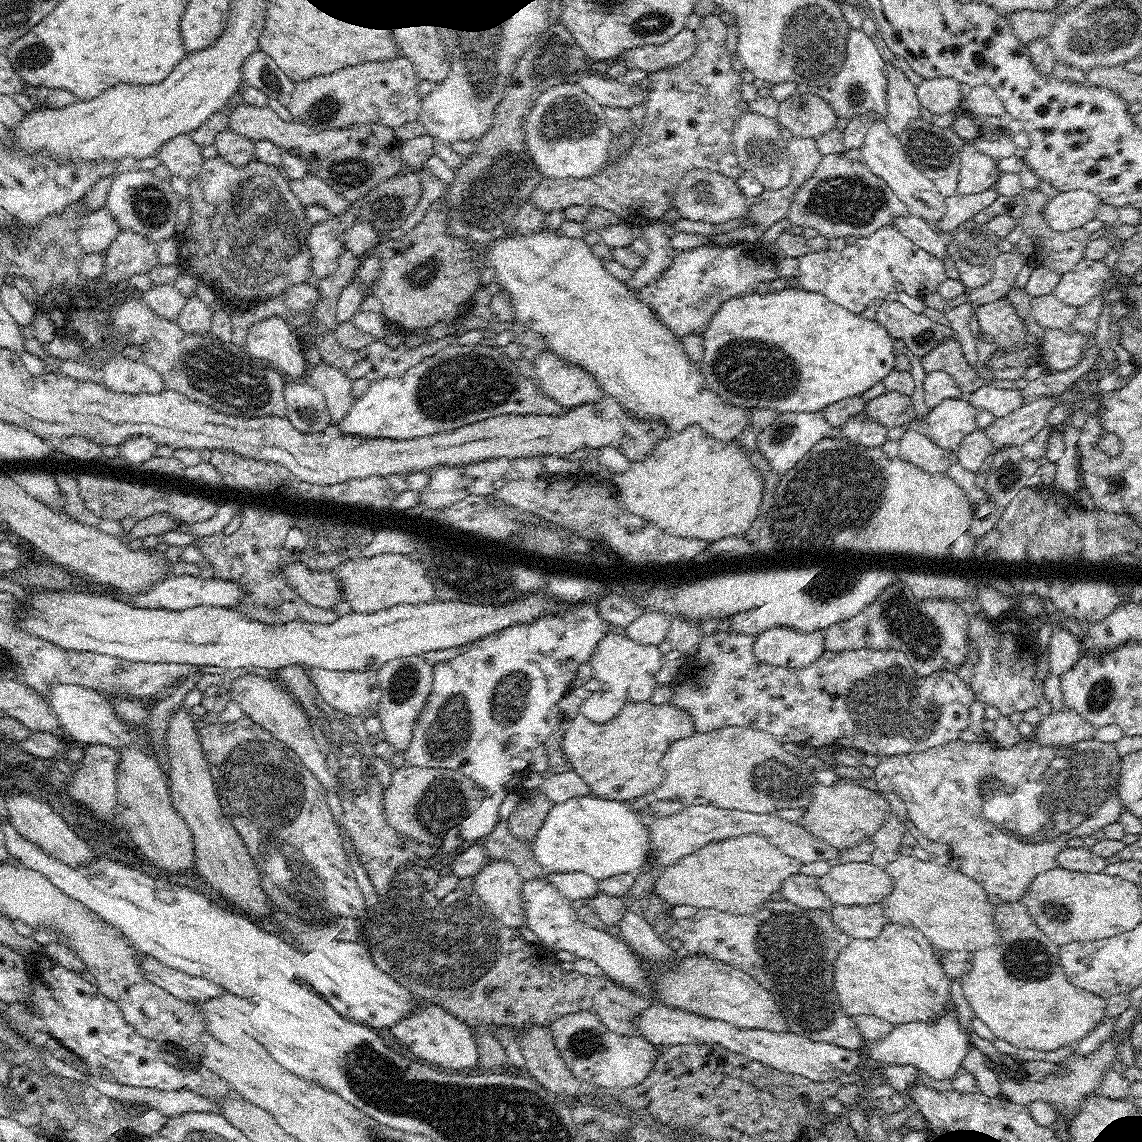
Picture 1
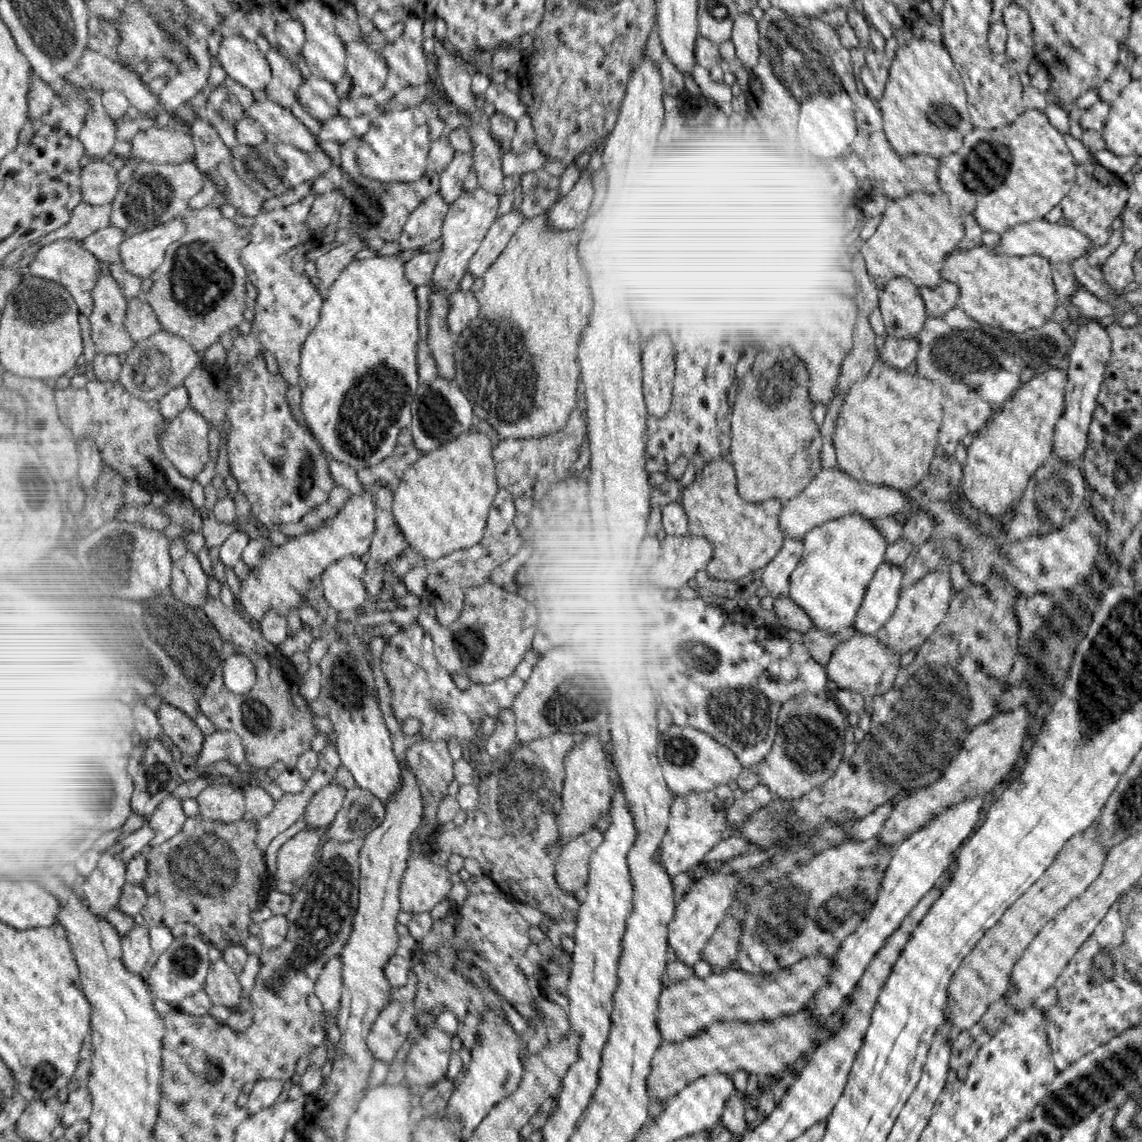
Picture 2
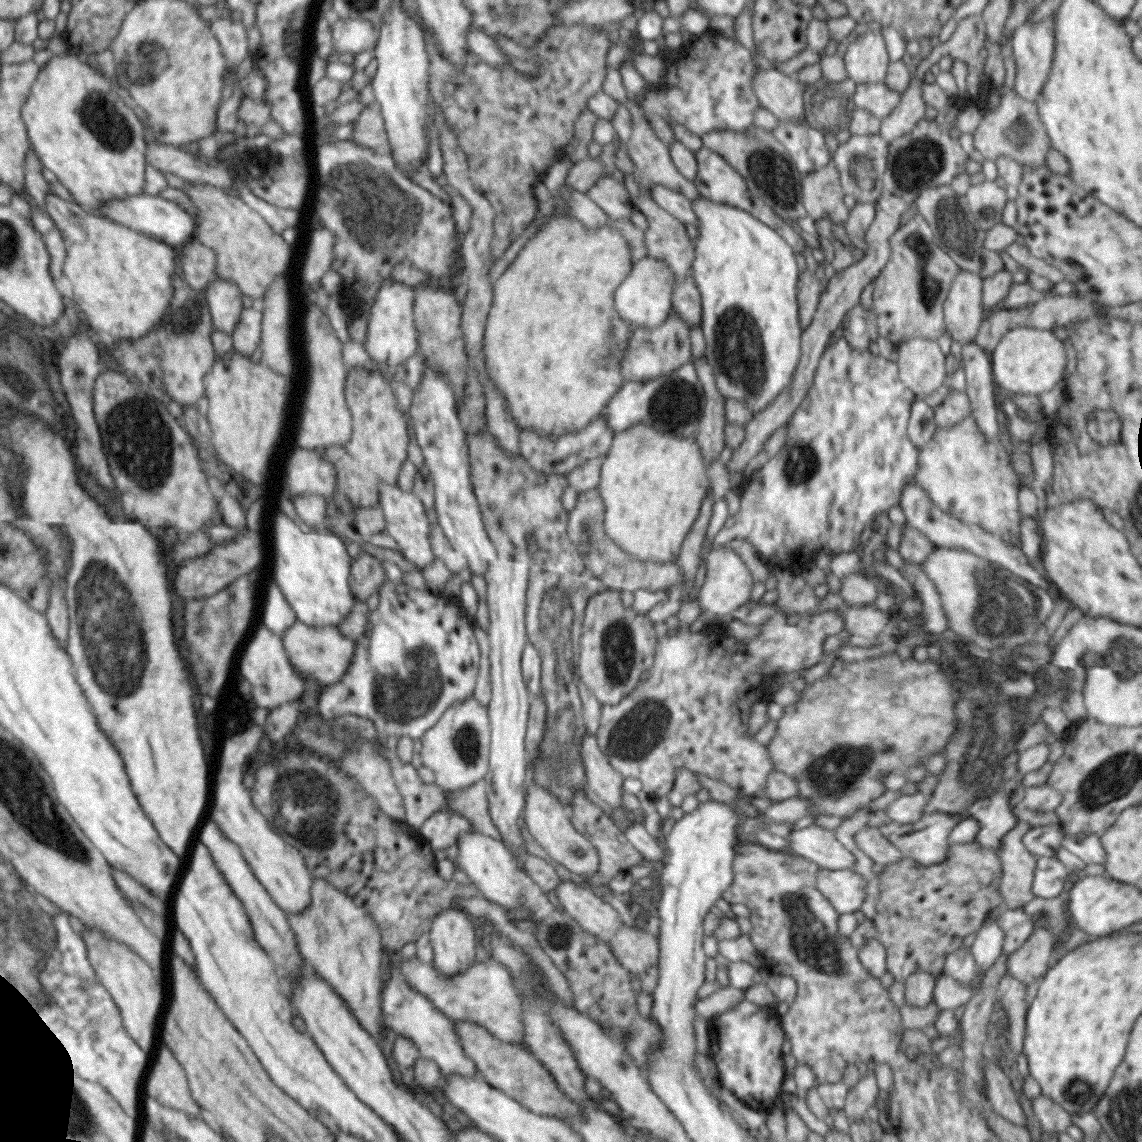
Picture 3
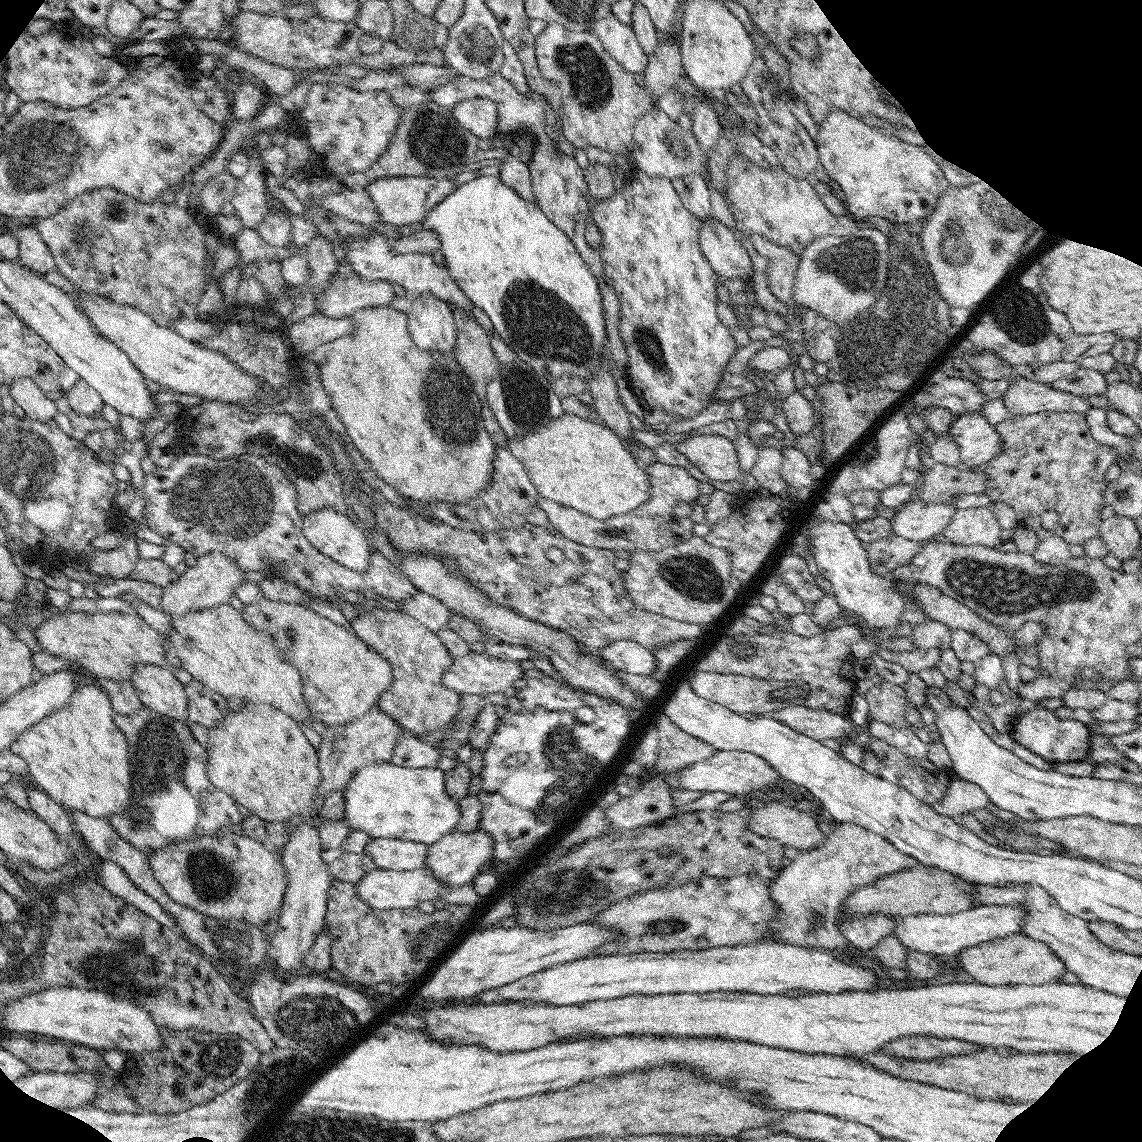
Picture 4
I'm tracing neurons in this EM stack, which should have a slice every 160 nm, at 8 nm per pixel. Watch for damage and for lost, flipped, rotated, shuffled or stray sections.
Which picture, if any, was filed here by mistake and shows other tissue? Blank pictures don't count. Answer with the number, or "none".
none

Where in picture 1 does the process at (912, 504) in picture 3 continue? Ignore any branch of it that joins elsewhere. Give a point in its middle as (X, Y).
(706, 196)

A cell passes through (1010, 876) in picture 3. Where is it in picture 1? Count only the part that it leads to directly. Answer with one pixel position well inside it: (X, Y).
(312, 191)

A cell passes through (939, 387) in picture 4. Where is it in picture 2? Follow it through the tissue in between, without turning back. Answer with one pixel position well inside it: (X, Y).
(221, 746)

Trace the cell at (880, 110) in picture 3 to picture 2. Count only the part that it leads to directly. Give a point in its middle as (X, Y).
(278, 120)

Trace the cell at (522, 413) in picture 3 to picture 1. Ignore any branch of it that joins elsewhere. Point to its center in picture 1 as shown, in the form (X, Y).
(893, 531)

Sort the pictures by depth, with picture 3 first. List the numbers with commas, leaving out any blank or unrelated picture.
3, 4, 2, 1

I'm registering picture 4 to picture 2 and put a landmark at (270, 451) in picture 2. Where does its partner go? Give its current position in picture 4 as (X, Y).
(664, 311)

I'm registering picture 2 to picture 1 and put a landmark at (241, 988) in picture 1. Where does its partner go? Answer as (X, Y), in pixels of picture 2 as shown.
(967, 943)

